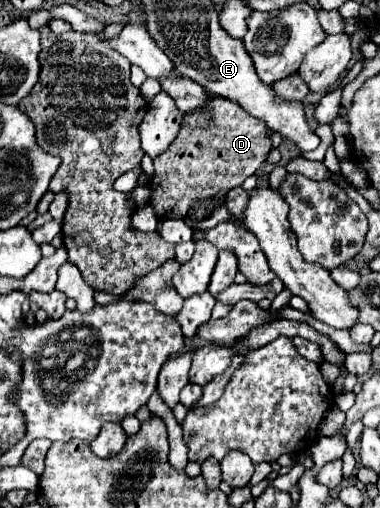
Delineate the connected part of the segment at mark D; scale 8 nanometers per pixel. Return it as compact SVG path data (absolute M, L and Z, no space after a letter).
M212 97L208 103L214 121L208 121L202 113L184 115L174 143L166 153L154 159L156 173L150 183L152 197L148 203L156 209L160 219L184 219L196 201L242 185L268 157L268 127L260 119L250 117L238 103L224 97Z

